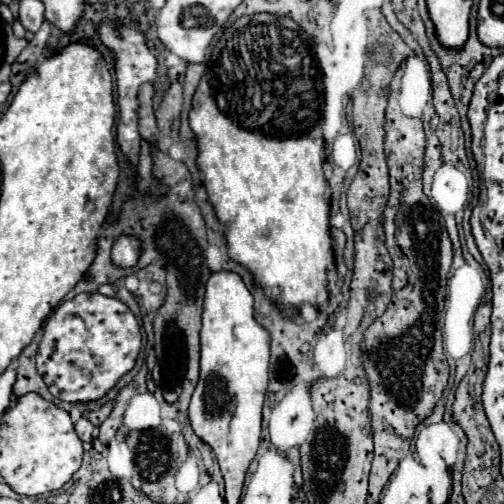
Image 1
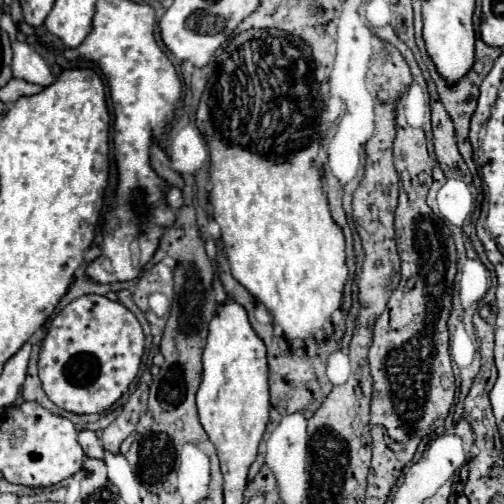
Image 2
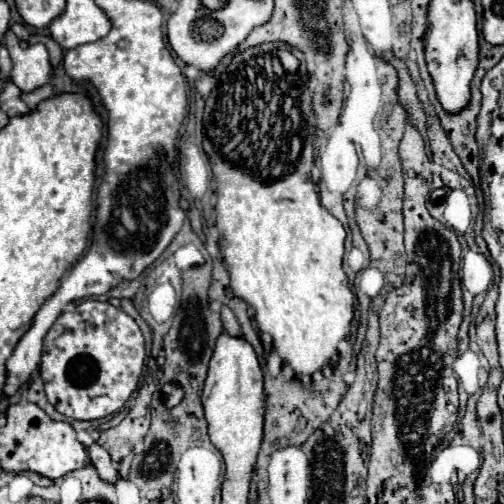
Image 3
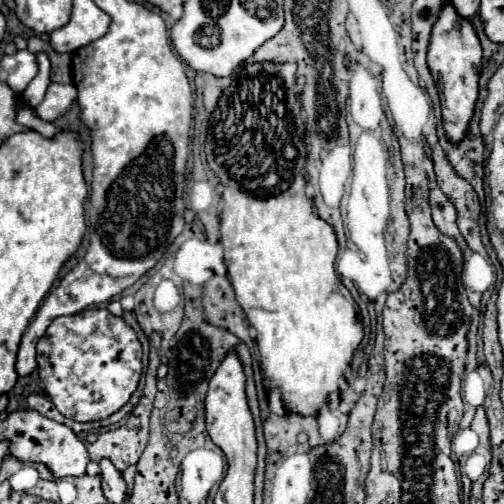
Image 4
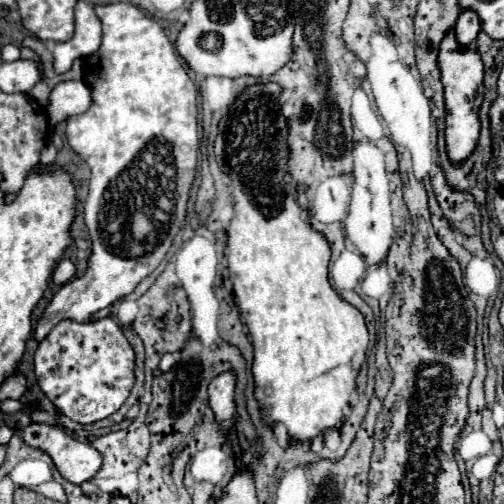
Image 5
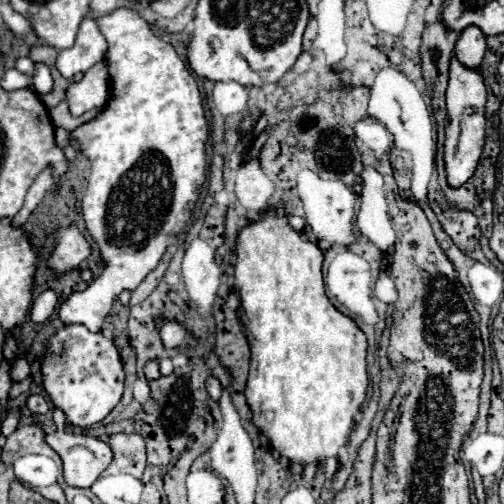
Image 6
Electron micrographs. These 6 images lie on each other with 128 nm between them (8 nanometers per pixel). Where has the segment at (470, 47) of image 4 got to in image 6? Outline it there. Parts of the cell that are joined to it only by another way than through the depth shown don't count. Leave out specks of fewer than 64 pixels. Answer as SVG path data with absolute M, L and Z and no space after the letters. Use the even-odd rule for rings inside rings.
M452 58L450 82L446 90L448 122L446 122L446 142L444 142L446 180L450 188L460 188L460 184L466 184L480 162L484 150L484 138L486 138L484 106L486 106L486 88L480 72L464 68L456 58Z

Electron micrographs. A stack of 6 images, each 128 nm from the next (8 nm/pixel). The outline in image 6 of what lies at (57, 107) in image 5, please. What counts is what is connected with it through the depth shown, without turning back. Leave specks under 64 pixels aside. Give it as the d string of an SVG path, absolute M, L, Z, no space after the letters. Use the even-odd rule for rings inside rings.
M106 60L90 68L80 82L70 84L70 88L66 90L66 100L70 104L72 116L82 116L92 108L104 106L108 102L108 96L110 96L110 76Z

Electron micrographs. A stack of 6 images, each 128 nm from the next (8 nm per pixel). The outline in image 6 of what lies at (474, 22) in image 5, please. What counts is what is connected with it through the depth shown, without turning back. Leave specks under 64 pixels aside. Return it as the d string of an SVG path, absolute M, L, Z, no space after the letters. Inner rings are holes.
M466 28L454 48L454 56L460 60L462 66L478 70L486 52L486 36L476 28Z

